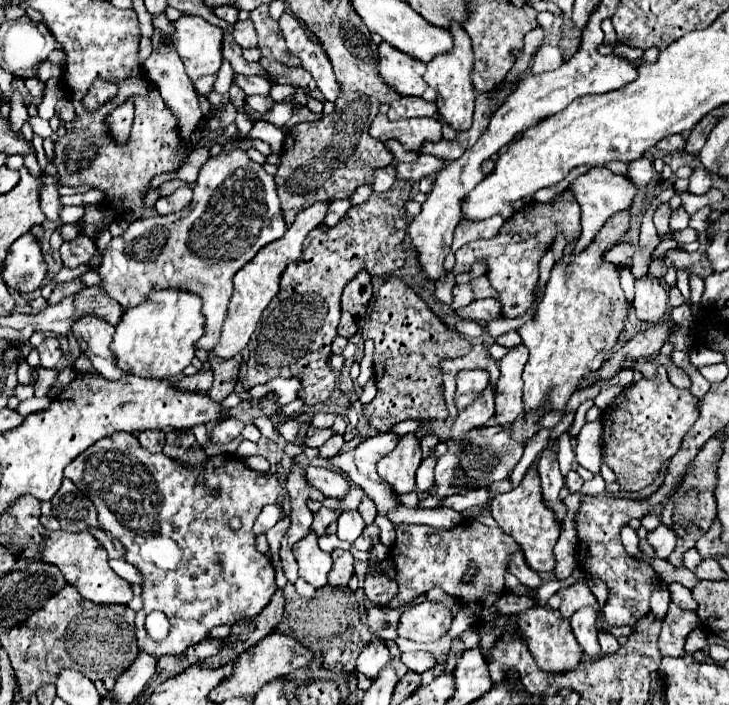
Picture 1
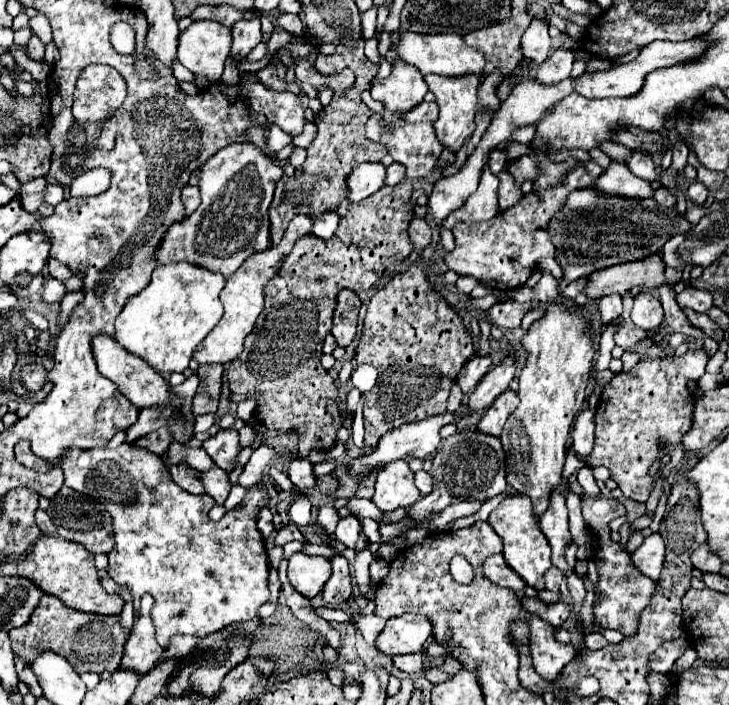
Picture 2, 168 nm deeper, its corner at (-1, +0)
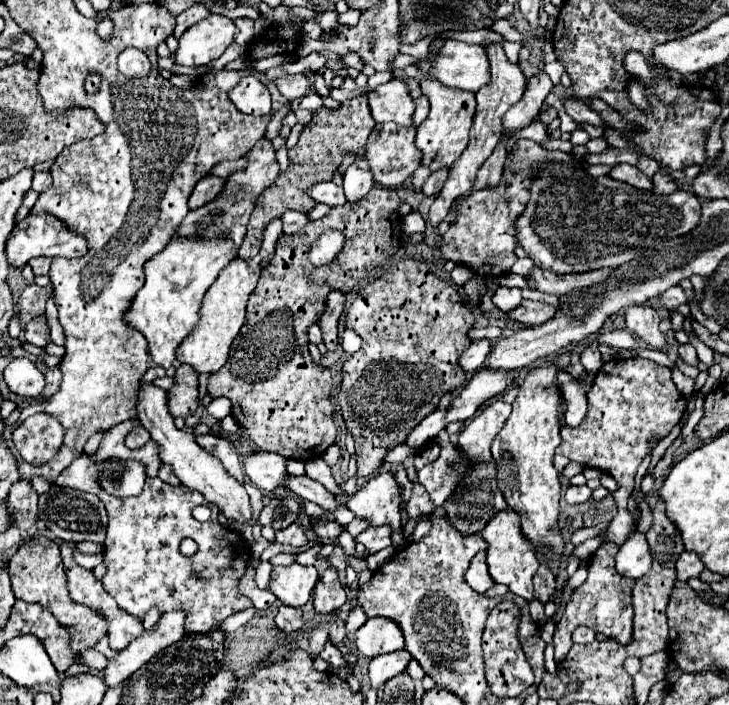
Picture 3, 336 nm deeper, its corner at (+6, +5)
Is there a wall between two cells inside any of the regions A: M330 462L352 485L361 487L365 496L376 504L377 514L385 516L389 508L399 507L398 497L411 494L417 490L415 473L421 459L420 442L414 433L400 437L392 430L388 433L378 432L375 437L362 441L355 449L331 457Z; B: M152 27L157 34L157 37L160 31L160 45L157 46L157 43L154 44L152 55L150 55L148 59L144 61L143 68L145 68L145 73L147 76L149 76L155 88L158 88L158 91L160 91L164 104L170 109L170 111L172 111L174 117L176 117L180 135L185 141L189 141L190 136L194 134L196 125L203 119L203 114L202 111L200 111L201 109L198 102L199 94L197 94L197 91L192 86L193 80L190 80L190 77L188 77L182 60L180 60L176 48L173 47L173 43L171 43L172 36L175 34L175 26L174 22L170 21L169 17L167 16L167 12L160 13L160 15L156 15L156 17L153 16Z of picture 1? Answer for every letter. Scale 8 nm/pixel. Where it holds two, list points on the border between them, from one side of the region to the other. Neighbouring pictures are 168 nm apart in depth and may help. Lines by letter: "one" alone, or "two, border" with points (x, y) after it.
A: two, border (401, 437), (394, 449), (376, 464), (376, 473), (397, 497)
B: one

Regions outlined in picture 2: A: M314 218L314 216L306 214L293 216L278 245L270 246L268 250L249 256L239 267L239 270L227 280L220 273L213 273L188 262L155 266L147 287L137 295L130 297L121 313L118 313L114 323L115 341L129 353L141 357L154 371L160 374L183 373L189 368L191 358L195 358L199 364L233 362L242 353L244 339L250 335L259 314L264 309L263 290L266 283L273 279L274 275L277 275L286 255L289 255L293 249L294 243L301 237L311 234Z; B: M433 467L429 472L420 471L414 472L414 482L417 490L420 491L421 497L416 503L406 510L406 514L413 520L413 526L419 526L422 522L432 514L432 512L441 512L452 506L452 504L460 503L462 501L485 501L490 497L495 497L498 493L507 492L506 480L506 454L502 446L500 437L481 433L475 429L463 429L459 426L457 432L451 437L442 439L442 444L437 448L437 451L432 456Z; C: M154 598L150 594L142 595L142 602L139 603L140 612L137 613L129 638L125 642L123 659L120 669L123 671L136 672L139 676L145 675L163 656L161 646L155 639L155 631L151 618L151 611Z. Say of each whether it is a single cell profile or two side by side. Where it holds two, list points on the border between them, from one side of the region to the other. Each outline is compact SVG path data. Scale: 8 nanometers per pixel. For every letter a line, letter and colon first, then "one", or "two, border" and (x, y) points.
A: two, border (226, 280), (219, 294), (222, 314), (214, 327), (200, 341), (192, 353), (193, 357)
B: two, border (429, 472), (433, 479), (432, 488), (428, 493), (421, 496)
C: one

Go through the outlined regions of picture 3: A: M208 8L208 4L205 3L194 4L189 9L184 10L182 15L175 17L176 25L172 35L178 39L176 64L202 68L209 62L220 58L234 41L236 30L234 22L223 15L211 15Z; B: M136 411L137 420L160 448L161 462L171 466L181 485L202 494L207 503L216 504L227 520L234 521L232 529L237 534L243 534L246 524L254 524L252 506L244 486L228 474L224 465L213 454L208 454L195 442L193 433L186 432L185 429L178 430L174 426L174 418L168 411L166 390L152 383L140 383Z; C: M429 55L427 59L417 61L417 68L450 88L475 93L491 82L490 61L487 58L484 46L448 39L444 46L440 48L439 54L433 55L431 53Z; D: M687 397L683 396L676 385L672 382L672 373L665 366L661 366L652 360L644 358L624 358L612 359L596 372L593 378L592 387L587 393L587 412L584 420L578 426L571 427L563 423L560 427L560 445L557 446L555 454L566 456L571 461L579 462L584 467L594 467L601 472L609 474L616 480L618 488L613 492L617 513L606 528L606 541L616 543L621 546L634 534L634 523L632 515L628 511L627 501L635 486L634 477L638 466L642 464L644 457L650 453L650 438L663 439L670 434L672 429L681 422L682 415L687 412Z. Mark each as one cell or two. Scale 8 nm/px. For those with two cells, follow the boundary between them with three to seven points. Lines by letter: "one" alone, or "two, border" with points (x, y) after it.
A: two, border (210, 15), (188, 27), (178, 39)
B: one
C: one
D: one

